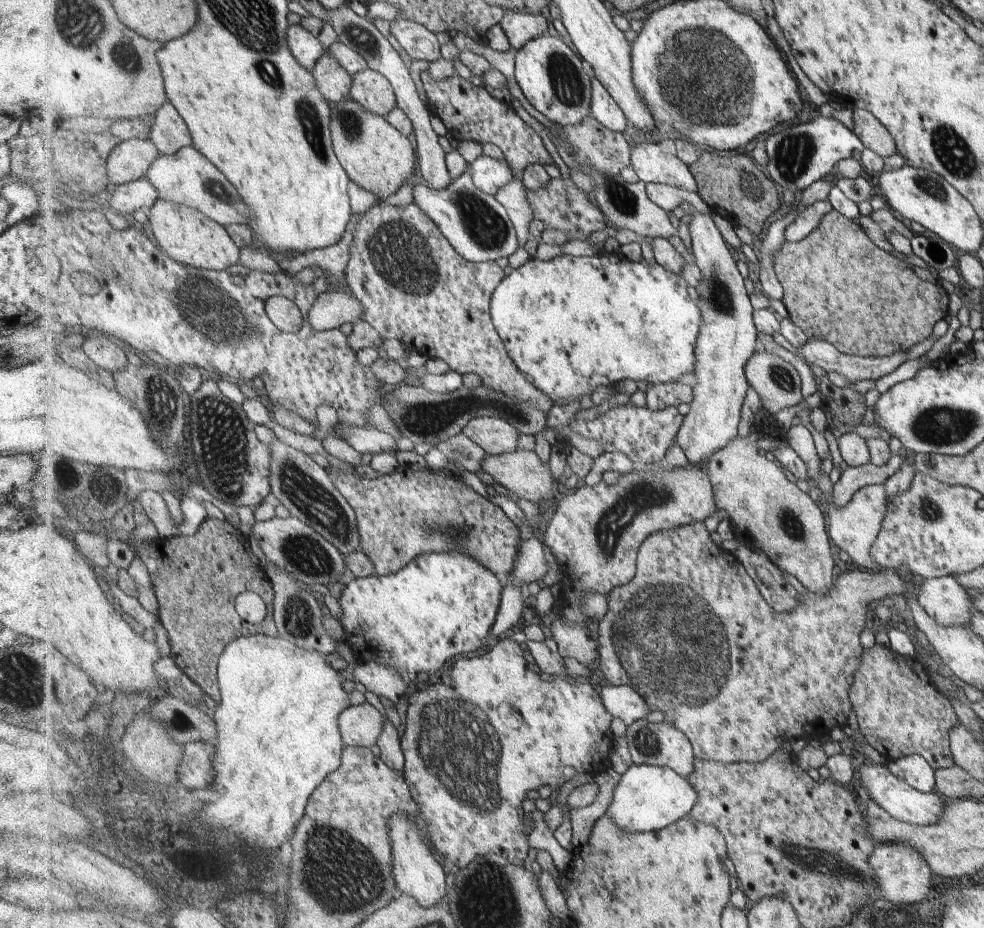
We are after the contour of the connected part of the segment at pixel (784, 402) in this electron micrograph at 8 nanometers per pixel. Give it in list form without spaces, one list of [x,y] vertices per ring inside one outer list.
[[[759,348],[746,364],[750,386],[770,414],[801,404],[802,378],[797,368],[779,356]]]

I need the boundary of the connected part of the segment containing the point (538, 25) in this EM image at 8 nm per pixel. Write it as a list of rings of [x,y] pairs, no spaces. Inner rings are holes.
[[[510,12],[506,14],[500,26],[510,46],[518,52],[523,46],[527,46],[531,40],[547,33],[549,22],[540,13]]]

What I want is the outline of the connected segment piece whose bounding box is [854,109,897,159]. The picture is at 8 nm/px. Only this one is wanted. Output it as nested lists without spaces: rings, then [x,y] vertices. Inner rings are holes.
[[[855,109],[855,132],[863,141],[866,148],[870,148],[884,159],[897,153],[895,143],[887,127],[869,110]]]

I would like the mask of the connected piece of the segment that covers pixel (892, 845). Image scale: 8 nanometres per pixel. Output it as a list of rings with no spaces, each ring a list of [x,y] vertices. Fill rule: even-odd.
[[[888,840],[887,844],[878,844],[874,854],[871,855],[870,862],[871,868],[875,868],[879,890],[883,892],[882,897],[889,904],[917,904],[919,906],[925,903],[925,896],[929,892],[931,870],[926,858],[917,848],[911,848],[911,844]]]

